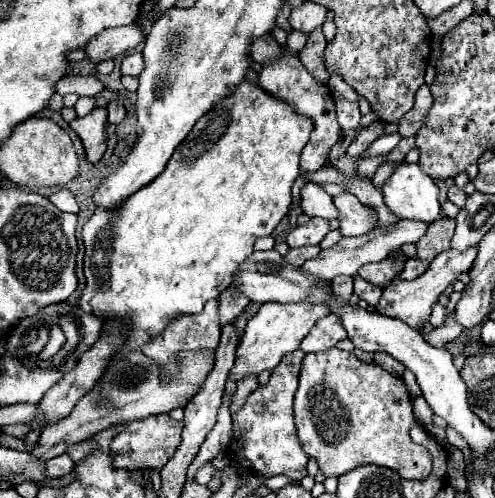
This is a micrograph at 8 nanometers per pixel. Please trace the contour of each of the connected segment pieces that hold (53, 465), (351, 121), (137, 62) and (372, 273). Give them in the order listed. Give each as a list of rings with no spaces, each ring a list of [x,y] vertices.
[[[60,455],[60,457],[54,457],[54,459],[50,459],[46,463],[44,475],[48,475],[48,477],[62,477],[62,475],[68,475],[72,469],[74,469],[74,461],[68,455]]]
[[[336,97],[336,116],[342,130],[356,128],[362,117],[358,103],[350,103],[340,97]]]
[[[140,51],[128,55],[122,61],[122,67],[120,67],[122,75],[132,75],[132,77],[138,77],[142,73],[142,69],[144,69],[144,59],[142,59],[142,53]]]
[[[388,257],[388,259],[384,259],[384,261],[380,261],[380,263],[364,265],[364,267],[358,271],[358,275],[360,275],[362,279],[366,279],[368,283],[378,285],[378,287],[382,287],[382,285],[390,283],[390,279],[392,279],[392,277],[396,277],[398,273],[400,273],[400,271],[398,271],[396,263],[394,263],[390,257]]]

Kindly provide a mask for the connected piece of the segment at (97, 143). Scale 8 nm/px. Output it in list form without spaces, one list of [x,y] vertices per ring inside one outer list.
[[[96,107],[90,115],[74,119],[70,123],[70,129],[80,137],[84,151],[86,151],[86,159],[90,165],[98,163],[106,151],[106,119],[108,111],[104,107]]]

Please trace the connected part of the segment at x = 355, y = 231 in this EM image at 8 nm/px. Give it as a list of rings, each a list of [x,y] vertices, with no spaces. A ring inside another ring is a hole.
[[[342,193],[334,197],[334,205],[340,211],[340,231],[344,237],[364,235],[378,225],[378,213],[372,207],[366,207],[352,193]]]

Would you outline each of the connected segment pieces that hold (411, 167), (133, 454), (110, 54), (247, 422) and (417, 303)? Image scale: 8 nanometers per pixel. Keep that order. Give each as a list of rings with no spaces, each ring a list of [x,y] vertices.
[[[400,163],[382,185],[384,203],[398,219],[432,223],[440,215],[438,187],[416,163]]]
[[[150,415],[140,421],[132,421],[126,425],[122,433],[116,435],[110,443],[110,455],[114,459],[114,467],[126,467],[130,471],[144,471],[156,469],[160,471],[176,453],[180,445],[180,433],[184,423],[174,421],[170,415]]]
[[[124,25],[124,27],[116,27],[100,33],[96,39],[88,41],[84,51],[92,63],[100,63],[104,59],[114,59],[124,51],[136,49],[136,45],[142,39],[144,35],[136,25]]]
[[[296,349],[280,361],[280,367],[272,369],[266,387],[258,387],[246,401],[246,405],[234,415],[234,441],[230,443],[230,455],[246,457],[252,463],[252,471],[272,477],[286,475],[292,481],[300,481],[306,475],[308,455],[300,447],[294,427],[292,401],[298,389],[298,373],[304,359],[304,351]]]
[[[468,247],[468,251],[456,251],[456,249],[448,249],[444,251],[442,255],[436,255],[426,273],[420,275],[418,279],[414,281],[404,281],[404,279],[394,279],[382,293],[382,299],[380,303],[376,305],[376,311],[382,313],[382,315],[388,315],[388,317],[396,317],[396,319],[402,319],[404,323],[408,323],[410,327],[416,327],[420,329],[424,325],[424,321],[430,319],[430,311],[432,311],[432,305],[438,301],[438,297],[462,275],[466,273],[470,267],[472,267],[472,261],[476,259],[476,253],[478,253],[478,247]]]

